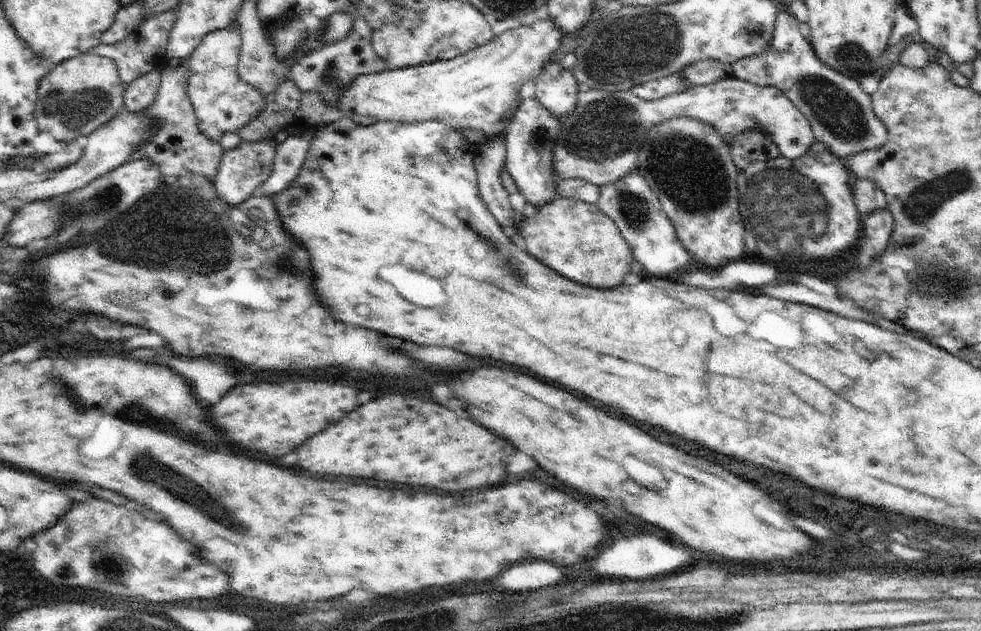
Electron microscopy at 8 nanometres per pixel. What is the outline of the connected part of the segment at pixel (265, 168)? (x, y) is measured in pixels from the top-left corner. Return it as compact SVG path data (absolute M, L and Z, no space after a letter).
M261 140L254 142L242 141L236 148L225 151L222 155L218 174L213 185L222 202L240 205L248 200L261 184L264 184L273 171L276 142Z

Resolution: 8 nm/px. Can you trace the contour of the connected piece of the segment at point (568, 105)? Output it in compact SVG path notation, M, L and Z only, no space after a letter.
M552 61L545 64L533 81L535 97L558 120L576 106L577 94L582 90L572 71Z

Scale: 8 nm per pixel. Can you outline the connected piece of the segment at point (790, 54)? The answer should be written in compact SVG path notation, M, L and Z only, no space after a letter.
M780 9L777 14L769 47L763 53L735 62L733 64L733 76L761 87L778 87L806 117L815 140L825 144L829 155L834 155L844 163L847 163L854 153L878 148L886 142L887 130L884 128L882 121L878 120L878 117L874 114L871 96L864 92L857 79L836 72L816 56L811 44L800 33L800 21L788 11Z

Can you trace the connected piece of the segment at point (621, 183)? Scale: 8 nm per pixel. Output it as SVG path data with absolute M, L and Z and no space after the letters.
M638 170L602 187L584 179L561 179L557 184L557 194L562 198L570 197L587 203L597 203L598 208L616 223L623 239L631 248L633 258L644 266L648 274L656 278L664 278L672 272L686 270L686 266L690 266L690 260L694 260L678 238L676 229L663 211L660 200Z

